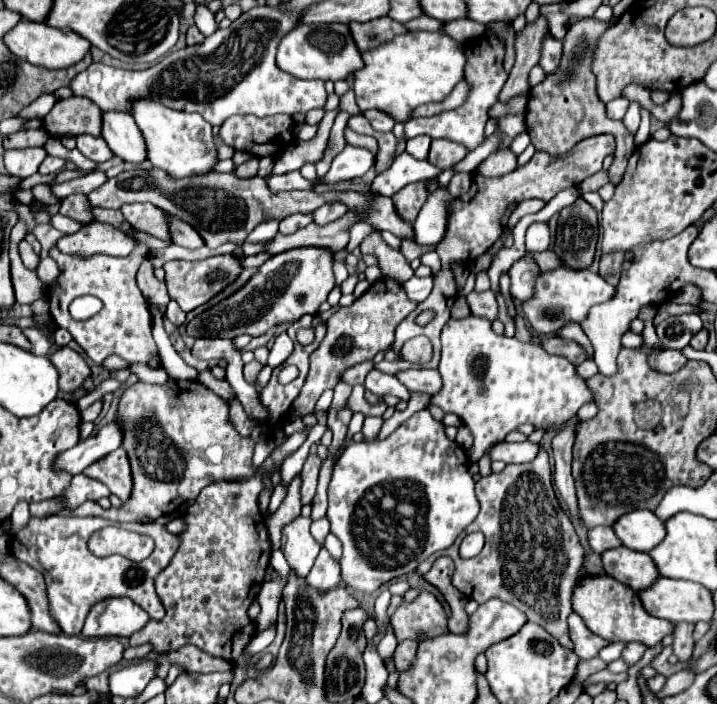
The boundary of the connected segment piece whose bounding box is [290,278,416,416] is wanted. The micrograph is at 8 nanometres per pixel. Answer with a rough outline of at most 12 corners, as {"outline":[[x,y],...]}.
{"outline":[[382,278],[326,320],[290,414],[394,342],[416,308]]}

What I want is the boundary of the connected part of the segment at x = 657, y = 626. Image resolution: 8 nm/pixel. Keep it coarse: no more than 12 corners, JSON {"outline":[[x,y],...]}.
{"outline":[[586,576],[574,610],[608,642],[656,646],[674,624],[612,576]]}

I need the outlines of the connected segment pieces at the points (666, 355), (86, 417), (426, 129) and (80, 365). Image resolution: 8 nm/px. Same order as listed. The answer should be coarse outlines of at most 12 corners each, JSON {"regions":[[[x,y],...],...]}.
{"regions":[[[662,350],[648,356],[656,372],[672,374],[684,368],[682,350]],[[94,402],[80,412],[82,422],[94,422],[102,410],[102,402]],[[490,32],[466,46],[468,100],[404,124],[418,135],[484,142],[488,110],[508,80],[504,44]],[[68,346],[50,360],[60,390],[76,392],[92,376],[86,360]]]}

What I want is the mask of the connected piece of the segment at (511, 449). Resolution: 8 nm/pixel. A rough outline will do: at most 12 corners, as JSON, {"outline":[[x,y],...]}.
{"outline":[[498,442],[486,454],[506,464],[534,460],[538,444]]}

